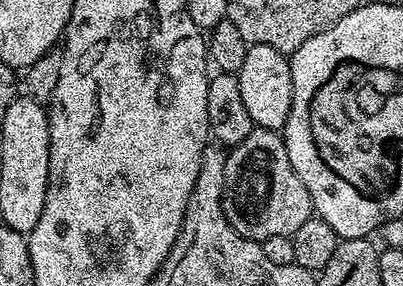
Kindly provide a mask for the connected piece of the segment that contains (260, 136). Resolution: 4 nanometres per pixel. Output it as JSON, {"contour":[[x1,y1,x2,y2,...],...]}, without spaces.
{"contour":[[254,128,242,144,231,147,227,151,226,180,224,181,224,214,230,224,243,238,263,240,268,236,290,236,306,224,306,220,313,217,310,192,306,192,306,184,298,180,298,172,288,159,286,144,283,137,274,130]]}

